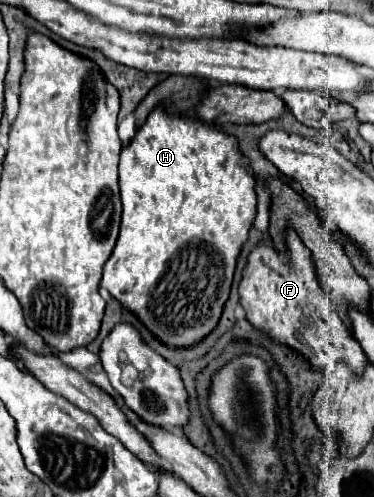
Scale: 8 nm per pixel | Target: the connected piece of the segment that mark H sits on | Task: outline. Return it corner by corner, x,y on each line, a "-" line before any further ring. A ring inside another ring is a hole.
156,108
146,124
142,128
138,128
134,140
122,150
120,154
120,166
118,166
118,184
120,184
120,200
122,200
122,226
120,226
120,236
116,242
116,248
112,252
112,256
108,258
108,262
104,264
104,276
100,282
102,290
108,290
108,294
112,298
116,298
122,308
130,310
132,314
136,314
136,318
154,334
156,340
160,340
162,344
170,346
170,348
190,348
198,342
202,342
220,322
224,304
230,296
230,286
232,286
232,278
234,278
234,270
236,270
236,260
240,256
240,250
244,246
244,242
248,240
248,232
254,224
256,218
256,180
250,172
246,172
244,166
240,166
242,154
238,150
238,140
216,130
214,126
202,124
200,120
194,118
184,118
184,116
172,116
172,114
164,114
164,110

